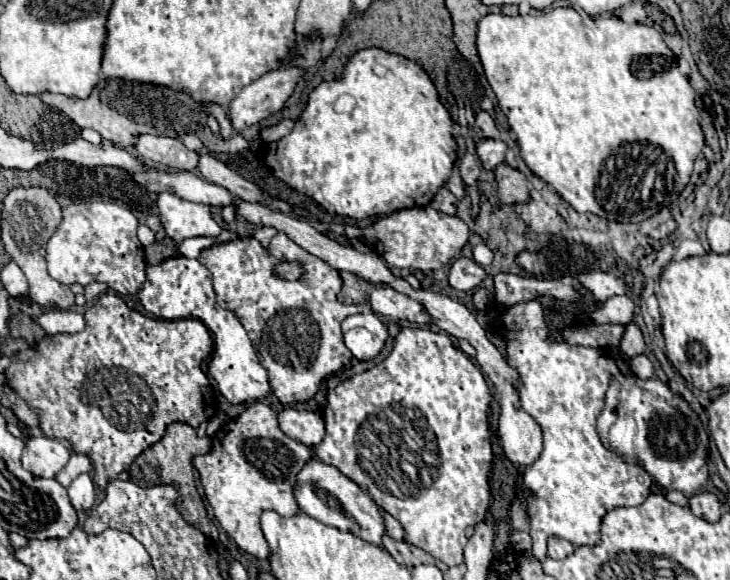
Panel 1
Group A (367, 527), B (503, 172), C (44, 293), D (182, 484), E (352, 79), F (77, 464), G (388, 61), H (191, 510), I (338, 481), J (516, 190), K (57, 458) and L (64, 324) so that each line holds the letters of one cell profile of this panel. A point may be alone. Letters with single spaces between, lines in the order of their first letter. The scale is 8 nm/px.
A I
B J
C
D H
E G
F
K
L

